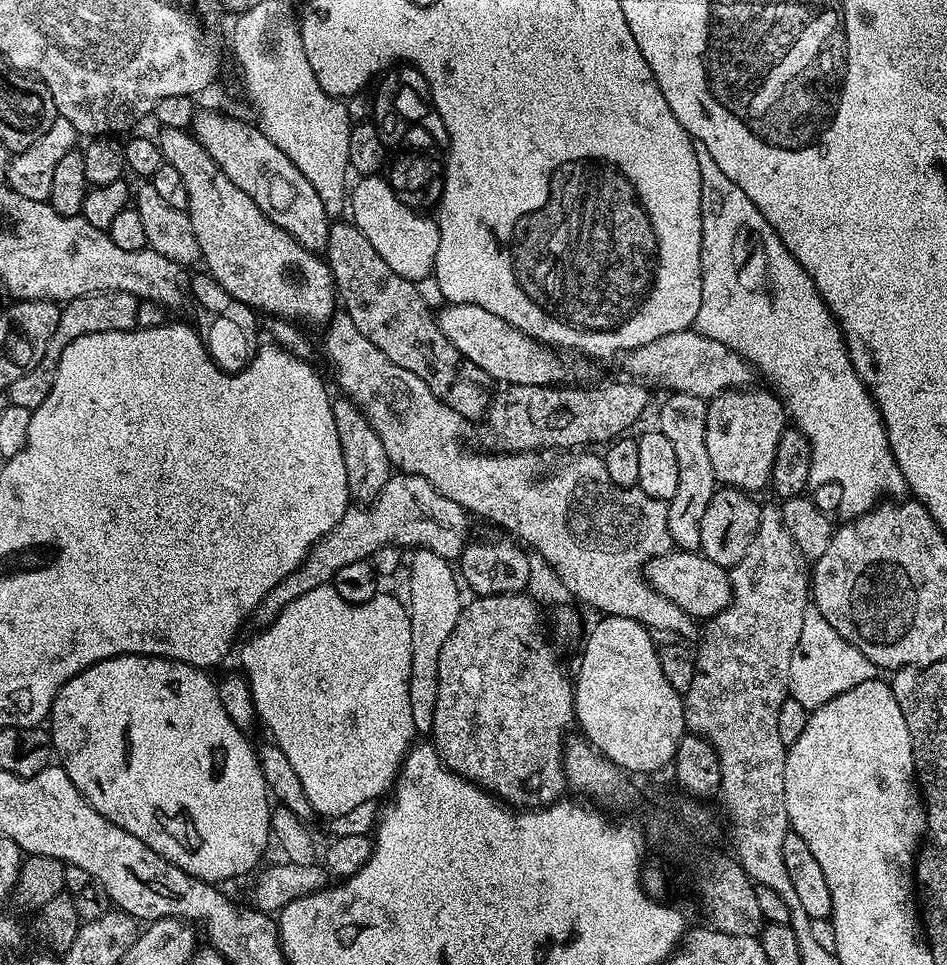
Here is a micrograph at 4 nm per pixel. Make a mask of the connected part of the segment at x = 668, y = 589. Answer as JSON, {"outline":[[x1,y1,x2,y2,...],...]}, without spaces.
{"outline":[[673,550,664,556,649,560,646,579,658,594,670,598,676,606,682,606,693,618,707,622,717,616,732,601,732,577,729,569,710,562,696,550]]}

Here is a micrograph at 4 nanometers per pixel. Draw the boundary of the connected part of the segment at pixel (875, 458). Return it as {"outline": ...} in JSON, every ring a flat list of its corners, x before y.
{"outline":[[696,144,696,153,698,154,698,170,702,174,702,306,698,306,695,331,700,332,706,338,714,338,714,342,722,342,722,346,730,346,730,350,734,350,739,356,746,358,759,375,761,372,773,384,769,385,775,389,785,409,790,413,791,423,800,428,802,434,806,434,812,447,809,485,815,486,819,480,833,480,834,483,840,484,840,512,844,518,860,516,863,512,875,508,883,497,880,496,883,492,888,495,885,496,888,498,903,497,908,492,908,483,906,478,902,478,902,470,898,470,898,462,890,451,890,442,878,406,872,401,868,388,850,362,848,347,843,334,840,333,840,323,828,309,827,302,818,294,816,284,810,278,810,274,806,270,802,270,802,266,794,258,794,254,790,250,786,250,786,246,782,242,782,238,778,238,774,226,770,226,770,222,766,222,766,218,762,218,758,206,754,206,754,202,750,202,750,198,746,198,744,191,738,186,734,186,734,182,730,182,730,178,726,178,726,174,722,174,718,162,714,162,714,158,710,158,710,150,706,150,706,146]]}

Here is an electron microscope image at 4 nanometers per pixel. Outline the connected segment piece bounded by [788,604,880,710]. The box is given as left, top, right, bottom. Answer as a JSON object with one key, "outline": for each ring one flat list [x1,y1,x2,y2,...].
{"outline":[[809,604,803,614,802,632,798,644,794,648,793,657,790,658,788,689,791,699,800,702,809,710,819,708,830,698,854,686,877,679,879,674,880,670,876,664,870,662,852,643,846,642,838,634,838,630,830,626,830,622,826,622,822,612,815,605]]}

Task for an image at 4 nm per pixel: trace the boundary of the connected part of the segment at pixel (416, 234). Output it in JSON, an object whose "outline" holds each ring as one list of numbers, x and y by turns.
{"outline":[[377,174,359,177,357,181,348,196,348,210,356,228,362,230,374,250,400,277,417,283,433,275,440,241,439,223,433,217,432,220,428,217,431,215,420,213,401,202,385,177]]}

